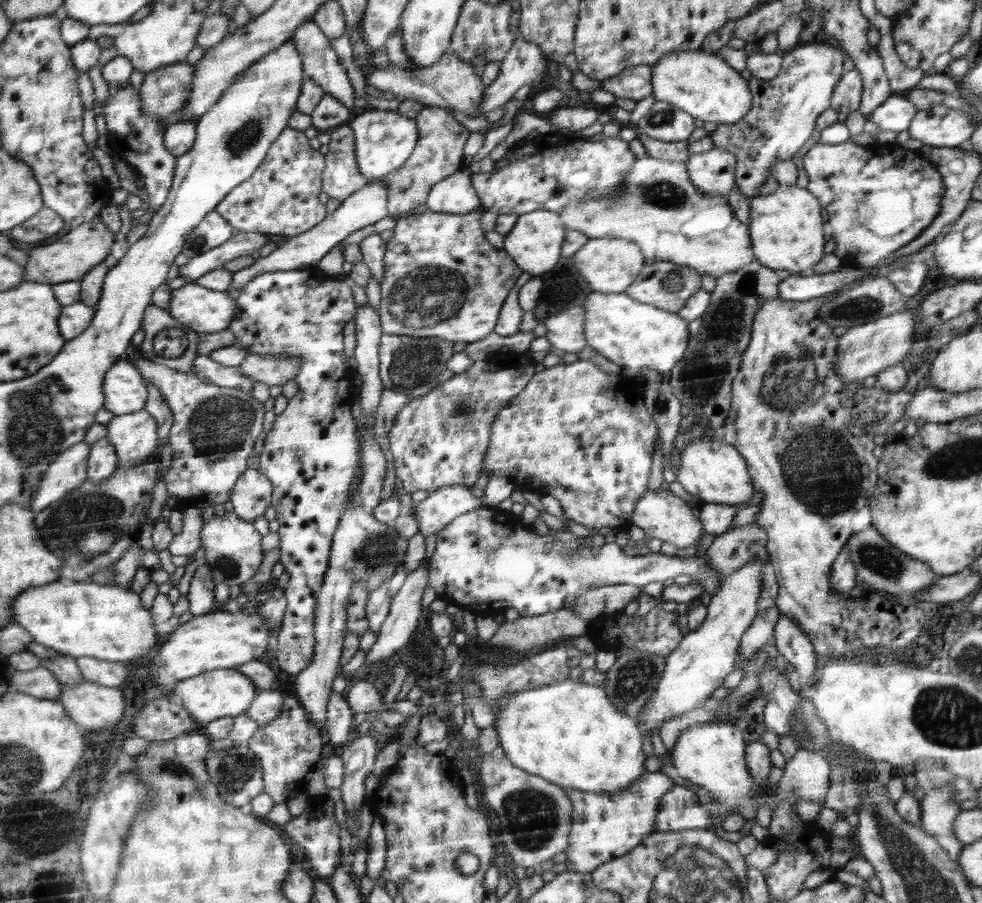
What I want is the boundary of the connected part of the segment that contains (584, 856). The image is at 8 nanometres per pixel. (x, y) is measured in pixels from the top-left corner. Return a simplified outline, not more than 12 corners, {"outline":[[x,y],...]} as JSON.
{"outline":[[661,770],[627,789],[566,788],[566,868],[588,872],[656,831],[676,784]]}

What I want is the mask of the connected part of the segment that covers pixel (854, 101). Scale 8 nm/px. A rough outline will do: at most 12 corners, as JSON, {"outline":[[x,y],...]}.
{"outline":[[858,70],[834,87],[829,107],[847,115],[858,111],[863,93]]}

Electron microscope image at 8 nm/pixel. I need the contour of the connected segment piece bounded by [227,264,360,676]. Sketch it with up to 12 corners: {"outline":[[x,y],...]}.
{"outline":[[316,264],[259,274],[228,330],[299,356],[259,456],[289,574],[278,671],[316,653],[315,607],[360,466],[342,328]]}

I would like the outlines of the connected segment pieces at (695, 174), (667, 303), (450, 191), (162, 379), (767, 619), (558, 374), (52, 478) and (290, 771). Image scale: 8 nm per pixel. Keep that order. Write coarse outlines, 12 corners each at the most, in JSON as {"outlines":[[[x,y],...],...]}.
{"outlines":[[[708,150],[686,165],[693,185],[726,200],[735,184],[735,156]],[[674,262],[644,266],[636,282],[625,290],[644,304],[678,313],[700,290],[700,276],[684,266],[682,278],[662,280]],[[470,169],[459,170],[431,188],[426,208],[466,214],[482,197]],[[130,358],[170,407],[164,475],[182,510],[168,550],[201,547],[263,431],[263,403]],[[759,610],[741,638],[744,664],[774,633],[779,611]],[[545,368],[484,476],[631,536],[656,422],[643,383]],[[91,445],[60,453],[28,508],[34,514],[88,480]],[[298,697],[246,745],[265,792],[286,804],[306,792],[324,742]]]}

